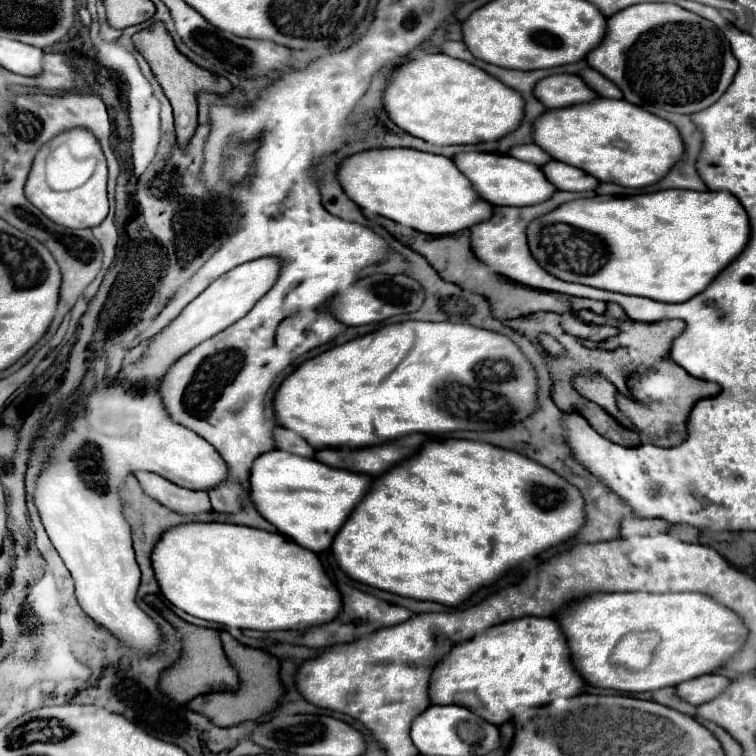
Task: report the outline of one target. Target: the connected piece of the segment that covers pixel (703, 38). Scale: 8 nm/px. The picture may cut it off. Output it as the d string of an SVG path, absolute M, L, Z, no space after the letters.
M640 3L608 17L606 35L586 61L614 81L626 101L684 115L716 103L738 71L724 33L708 19L672 3Z

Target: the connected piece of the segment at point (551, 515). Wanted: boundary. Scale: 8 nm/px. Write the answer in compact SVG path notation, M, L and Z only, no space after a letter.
M426 441L416 455L372 481L368 495L338 531L332 555L354 581L402 597L456 607L510 567L570 539L582 523L584 499L580 491L540 463L480 441Z

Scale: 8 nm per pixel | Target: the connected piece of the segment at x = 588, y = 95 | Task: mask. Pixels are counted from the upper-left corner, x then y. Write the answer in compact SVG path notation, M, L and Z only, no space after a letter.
M550 75L536 83L534 95L544 107L556 109L556 107L568 107L576 103L586 103L598 97L578 75Z

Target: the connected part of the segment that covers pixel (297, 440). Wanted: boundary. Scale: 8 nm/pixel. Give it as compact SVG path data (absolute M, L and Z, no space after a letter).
M276 427L274 439L276 439L276 447L282 449L282 451L292 451L294 455L314 457L314 449L300 435L296 435L296 433L292 433L284 427Z

